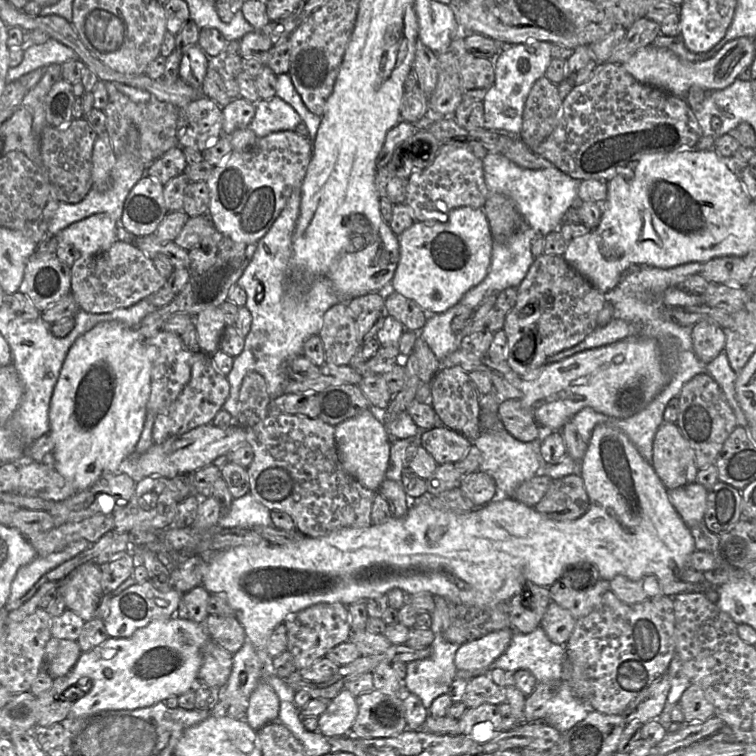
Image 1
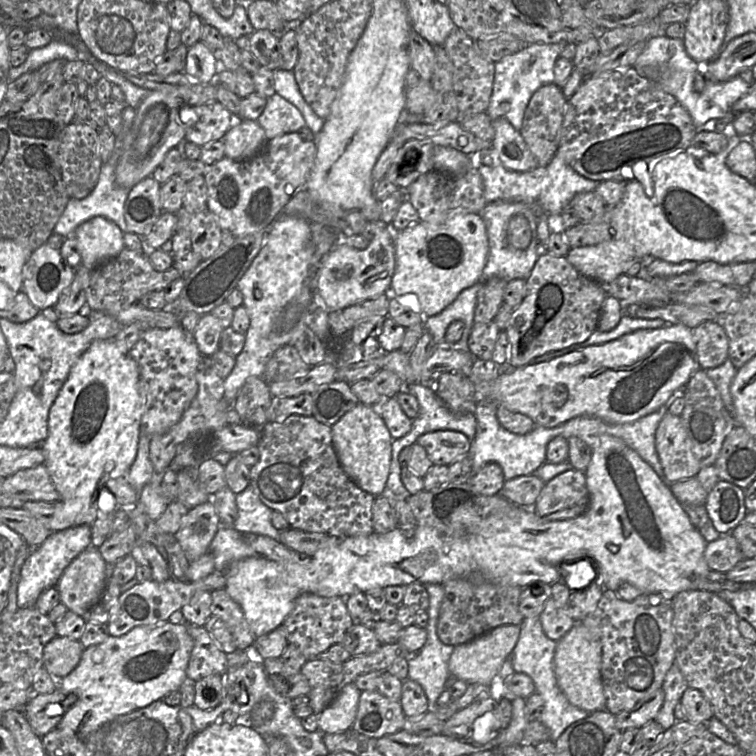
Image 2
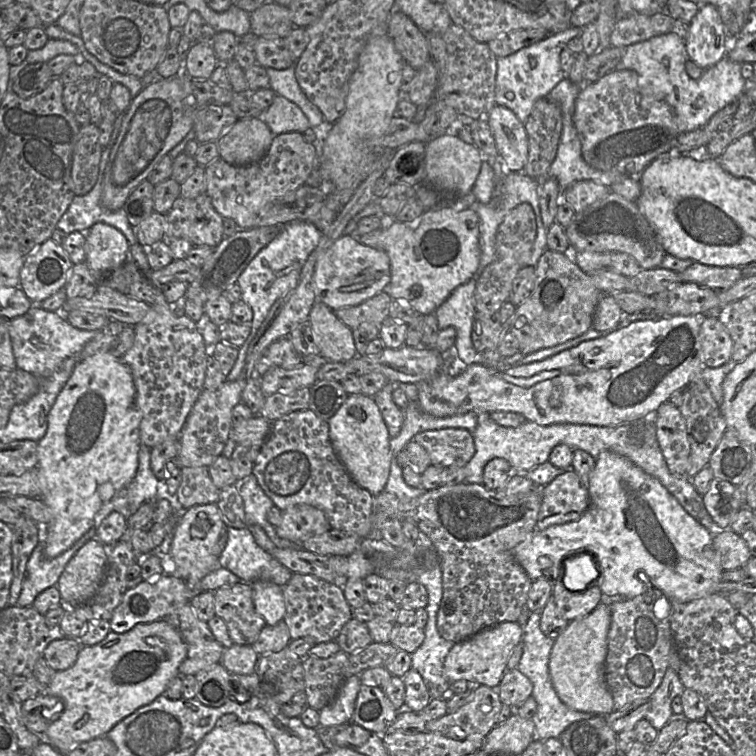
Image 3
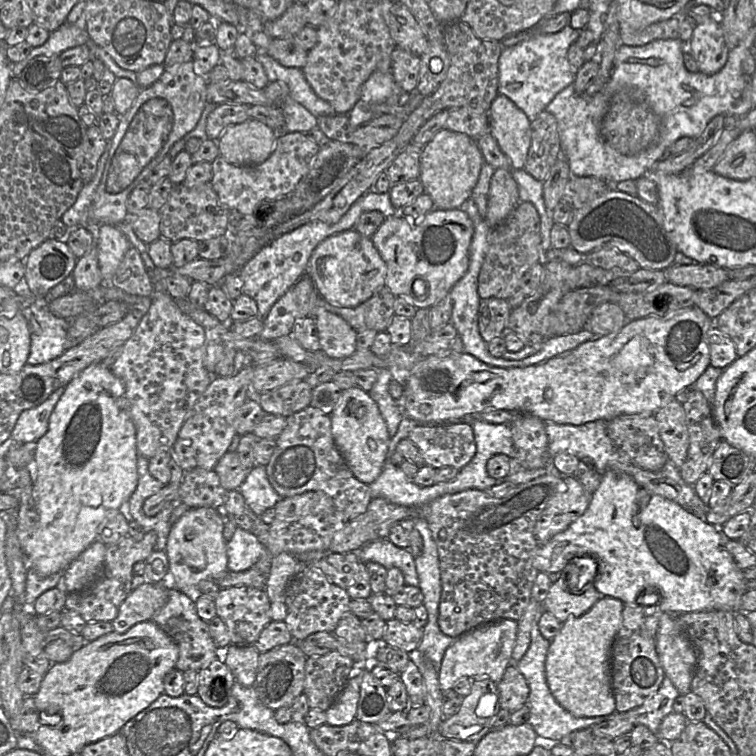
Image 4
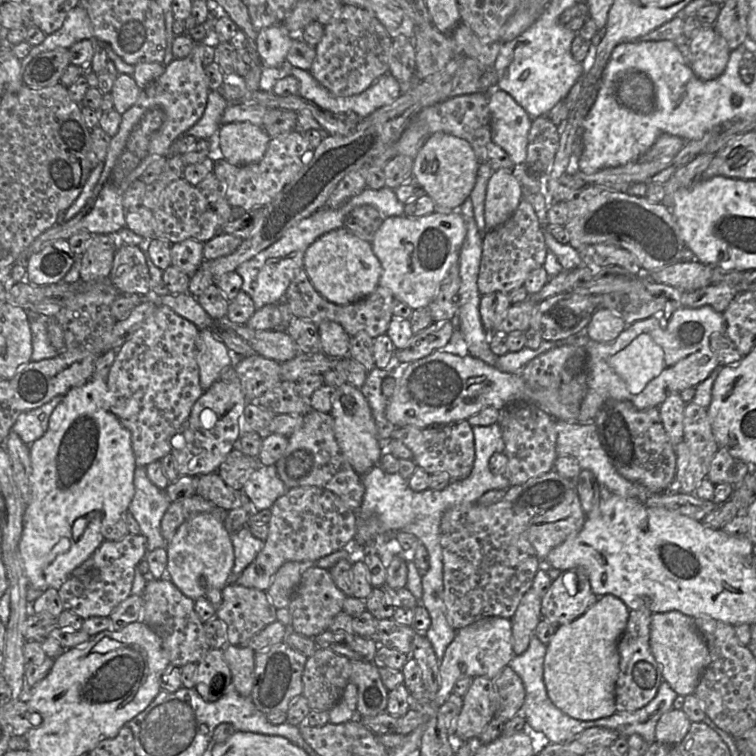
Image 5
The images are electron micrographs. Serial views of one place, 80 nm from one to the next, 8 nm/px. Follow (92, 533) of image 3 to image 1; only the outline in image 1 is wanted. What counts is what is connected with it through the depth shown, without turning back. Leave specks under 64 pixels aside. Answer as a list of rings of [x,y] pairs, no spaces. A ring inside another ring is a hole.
[[[78,540],[62,551],[51,553],[44,557],[36,556],[32,561],[20,567],[12,580],[10,595],[5,603],[5,609],[11,611],[17,602],[37,583],[46,573],[87,550],[92,544],[87,540]]]

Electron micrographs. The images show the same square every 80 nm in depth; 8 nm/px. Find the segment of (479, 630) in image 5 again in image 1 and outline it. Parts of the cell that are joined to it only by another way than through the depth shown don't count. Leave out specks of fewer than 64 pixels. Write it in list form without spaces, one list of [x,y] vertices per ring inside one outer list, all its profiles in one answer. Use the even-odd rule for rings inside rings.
[[[504,628],[462,644],[454,658],[457,670],[484,673],[508,648],[513,634],[511,628]]]

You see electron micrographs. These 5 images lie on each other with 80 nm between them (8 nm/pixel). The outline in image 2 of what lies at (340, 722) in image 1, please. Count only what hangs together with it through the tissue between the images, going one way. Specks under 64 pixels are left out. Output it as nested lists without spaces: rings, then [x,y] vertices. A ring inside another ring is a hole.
[[[354,682],[344,685],[330,705],[319,714],[318,730],[323,734],[332,734],[352,728],[360,693]]]

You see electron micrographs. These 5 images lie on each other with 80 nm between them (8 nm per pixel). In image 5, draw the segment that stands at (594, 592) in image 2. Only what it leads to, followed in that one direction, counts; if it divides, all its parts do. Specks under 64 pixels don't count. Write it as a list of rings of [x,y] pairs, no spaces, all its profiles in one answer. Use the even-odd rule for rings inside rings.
[[[573,568],[580,577],[578,578],[578,591],[575,595],[571,595],[564,585],[564,571],[561,571],[559,576],[551,583],[550,588],[541,600],[541,615],[551,623],[557,626],[570,623],[584,614],[598,599],[590,586],[587,573],[582,568]]]

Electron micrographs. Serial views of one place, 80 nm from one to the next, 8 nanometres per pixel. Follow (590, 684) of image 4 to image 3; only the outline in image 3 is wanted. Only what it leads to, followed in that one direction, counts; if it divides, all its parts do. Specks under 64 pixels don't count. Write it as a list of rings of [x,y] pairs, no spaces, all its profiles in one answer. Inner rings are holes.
[[[602,601],[587,616],[570,621],[554,640],[548,665],[550,678],[561,701],[574,710],[594,715],[608,715],[614,711],[604,672],[610,624],[609,603]]]

